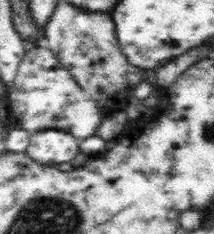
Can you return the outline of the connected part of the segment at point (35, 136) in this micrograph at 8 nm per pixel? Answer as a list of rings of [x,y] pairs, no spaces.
[[[44,129],[31,134],[26,156],[41,165],[71,162],[78,156],[80,139],[68,131]]]

